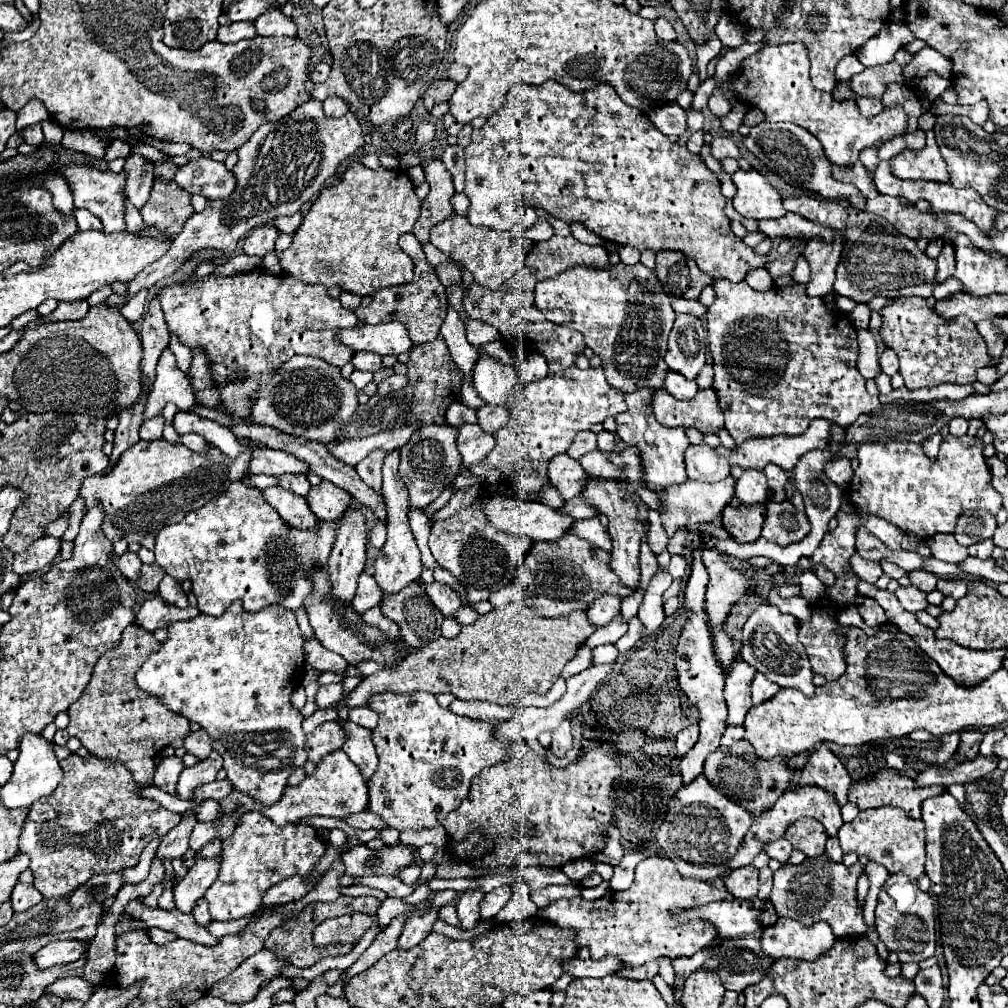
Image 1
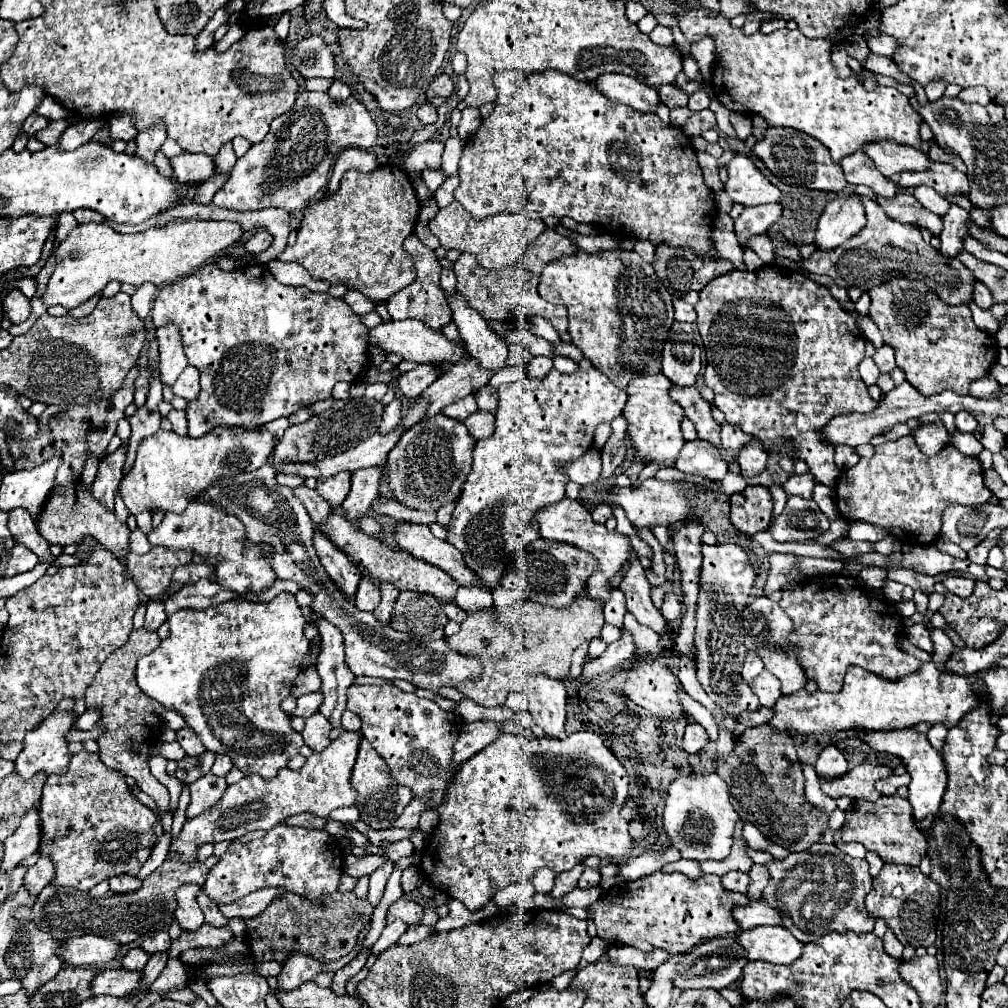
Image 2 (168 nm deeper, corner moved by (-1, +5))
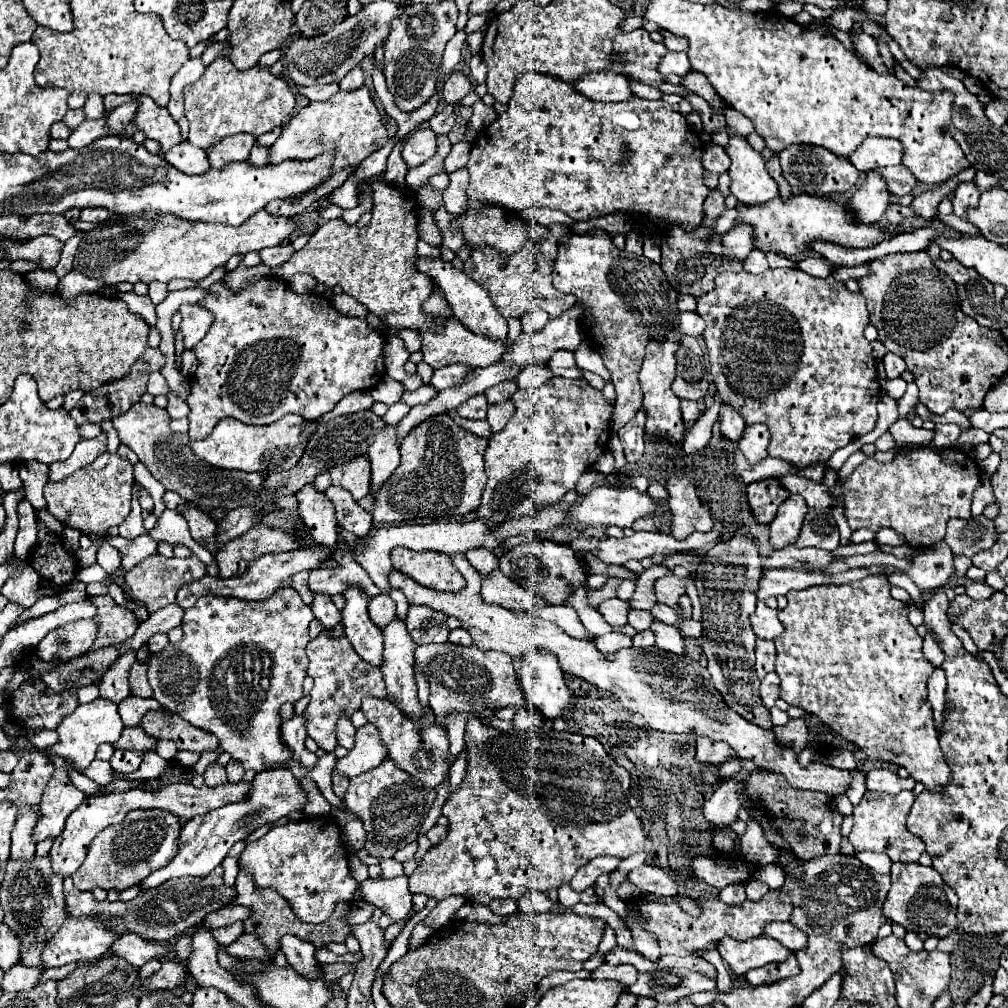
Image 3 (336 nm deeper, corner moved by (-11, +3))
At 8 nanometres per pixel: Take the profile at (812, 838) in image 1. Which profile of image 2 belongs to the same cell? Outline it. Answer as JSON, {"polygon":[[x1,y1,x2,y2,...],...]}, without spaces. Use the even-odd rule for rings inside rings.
{"polygon":[[767,724,747,728,731,754,715,758,713,764,715,772,727,782,731,804,741,820,757,826,775,844,787,846,791,852,801,852,815,842,833,842,833,830,827,826,825,814,801,798,805,780,789,734,777,734]]}

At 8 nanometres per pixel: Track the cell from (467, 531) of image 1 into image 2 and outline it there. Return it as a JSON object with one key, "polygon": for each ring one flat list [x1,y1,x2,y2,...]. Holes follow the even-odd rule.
{"polygon":[[551,368,545,378,525,378,513,384,501,384,499,388,499,410,495,414,493,436,477,442,473,450,473,468,467,476,463,492,451,514,447,526,447,542,453,544,465,558,465,564,485,588,495,588,505,574,507,558,511,552,521,550,539,538,537,530,529,526,533,510,549,506,565,496,565,478,557,470,559,464,571,462,589,450,593,444,593,432,601,422,611,422,627,404,625,390,611,384,611,380,599,370,577,370,573,374,561,374]]}

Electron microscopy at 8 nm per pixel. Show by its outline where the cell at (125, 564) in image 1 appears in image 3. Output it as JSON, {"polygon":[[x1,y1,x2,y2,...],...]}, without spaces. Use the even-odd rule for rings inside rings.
{"polygon":[[103,454,95,464,73,472,61,482,49,480,45,484,45,500,49,512,65,526,81,530,81,534,107,534,109,528,121,526,131,510,131,488,133,488,133,464,119,454]]}

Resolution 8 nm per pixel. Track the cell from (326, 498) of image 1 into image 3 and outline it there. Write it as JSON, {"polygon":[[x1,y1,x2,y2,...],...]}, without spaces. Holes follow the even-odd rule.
{"polygon":[[365,454,353,458,347,464,331,468,329,472,331,472,333,484,349,490,355,500,365,498,371,490,371,464]]}

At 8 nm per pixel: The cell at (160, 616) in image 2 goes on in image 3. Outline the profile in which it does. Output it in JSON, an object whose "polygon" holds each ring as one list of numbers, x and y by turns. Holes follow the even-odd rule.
{"polygon":[[155,634,155,636,151,636,151,640,147,642,147,652,149,654,157,654,157,652,161,652,165,646,169,644,169,638,167,638,167,634]]}

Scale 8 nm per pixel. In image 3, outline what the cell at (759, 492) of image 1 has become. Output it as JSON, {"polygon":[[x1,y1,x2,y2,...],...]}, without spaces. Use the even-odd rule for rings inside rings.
{"polygon":[[747,424,737,446,751,464,757,464,763,458,767,458,769,440,771,438,769,438,769,430,765,424]]}

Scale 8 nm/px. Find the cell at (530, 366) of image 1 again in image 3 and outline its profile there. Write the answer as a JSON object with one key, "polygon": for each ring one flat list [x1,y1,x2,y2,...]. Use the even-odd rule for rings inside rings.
{"polygon":[[559,350,559,352,555,352,547,366,549,366,557,376,563,376,563,378,583,378,583,372,581,372,581,368,579,368,577,362,575,362,575,354,569,352,569,350]]}

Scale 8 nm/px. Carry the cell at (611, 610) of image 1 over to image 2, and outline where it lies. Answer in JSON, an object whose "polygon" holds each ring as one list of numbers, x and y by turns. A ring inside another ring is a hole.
{"polygon":[[563,498,551,506,537,510,533,514,533,526,537,528,541,538,569,542,569,544,575,544,577,548,593,552,601,562,601,570,589,578,587,592,589,592,589,596,593,596,595,600,601,600,601,602,607,602,611,598,613,586,609,586,609,584,611,584,613,576,619,572,619,568,625,564,625,550,629,550,629,546,631,546,627,536,623,536,619,532,607,532,603,524,593,522,591,512,581,502,571,500,571,498]]}

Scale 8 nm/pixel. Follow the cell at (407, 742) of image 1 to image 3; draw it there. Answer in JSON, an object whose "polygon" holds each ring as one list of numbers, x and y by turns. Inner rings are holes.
{"polygon":[[367,696,367,700,363,700,361,710,365,712,367,720,377,726,377,730,387,746,389,758,395,762,395,766,399,770,411,774,417,780,423,780,423,784,427,784,431,788,437,788,443,782,443,778,449,770,447,768,449,740,447,740,447,736,443,736,443,732,445,732,443,728,433,724,433,726,425,726,423,730,419,730,419,724,413,720,407,720,403,714,399,714,399,708,395,708,395,704,387,698,375,700,375,698]]}

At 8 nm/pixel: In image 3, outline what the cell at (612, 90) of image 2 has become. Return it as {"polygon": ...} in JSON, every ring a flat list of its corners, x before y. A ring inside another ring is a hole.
{"polygon":[[617,72,583,74,571,86,575,88,575,92,595,102,619,102,619,100,629,100,633,96,627,78,623,74,619,76]]}

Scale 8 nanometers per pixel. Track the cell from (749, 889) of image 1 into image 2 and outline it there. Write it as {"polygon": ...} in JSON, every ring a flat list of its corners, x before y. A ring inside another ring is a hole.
{"polygon":[[739,870,727,872,727,874,723,876,723,886,725,886,727,890,735,890,735,892,747,894,747,888,749,888,749,874,747,874,747,872,739,872]]}

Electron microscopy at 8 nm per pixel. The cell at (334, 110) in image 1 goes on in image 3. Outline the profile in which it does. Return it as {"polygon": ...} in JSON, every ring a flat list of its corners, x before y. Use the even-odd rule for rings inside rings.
{"polygon":[[357,66,357,68,353,68,353,70,339,82,339,88,345,90,345,92,351,92,351,90,359,88,361,84,363,84,363,70]]}

